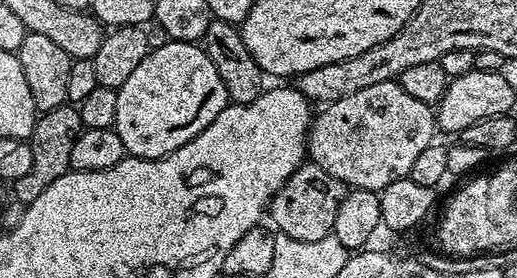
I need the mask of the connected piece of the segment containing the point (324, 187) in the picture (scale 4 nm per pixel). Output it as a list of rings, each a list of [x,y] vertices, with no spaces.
[[[310,160],[304,161],[287,177],[287,182],[271,197],[269,218],[275,221],[274,229],[297,241],[317,241],[333,234],[337,208],[347,195],[348,187],[325,168]]]

